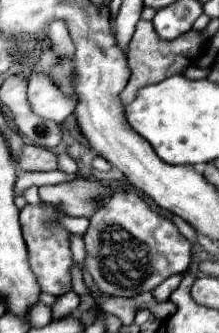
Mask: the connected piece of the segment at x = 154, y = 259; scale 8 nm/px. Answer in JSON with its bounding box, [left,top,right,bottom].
[85,191,193,297]

